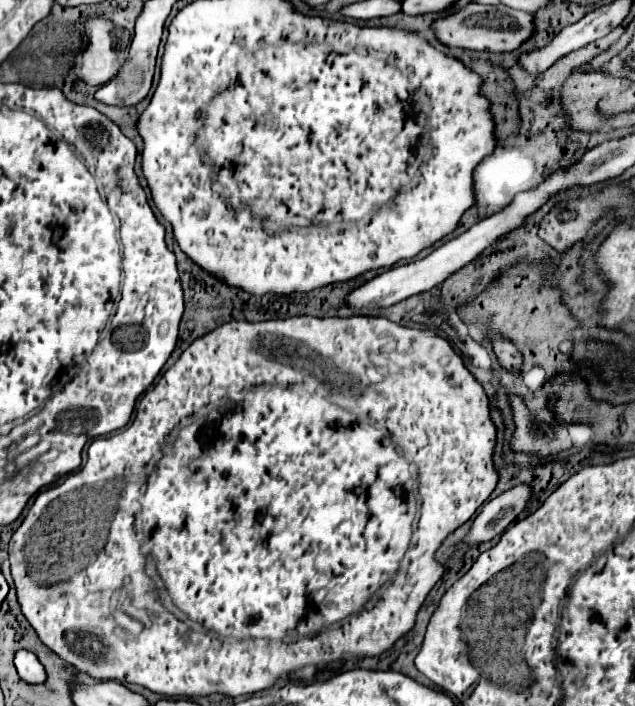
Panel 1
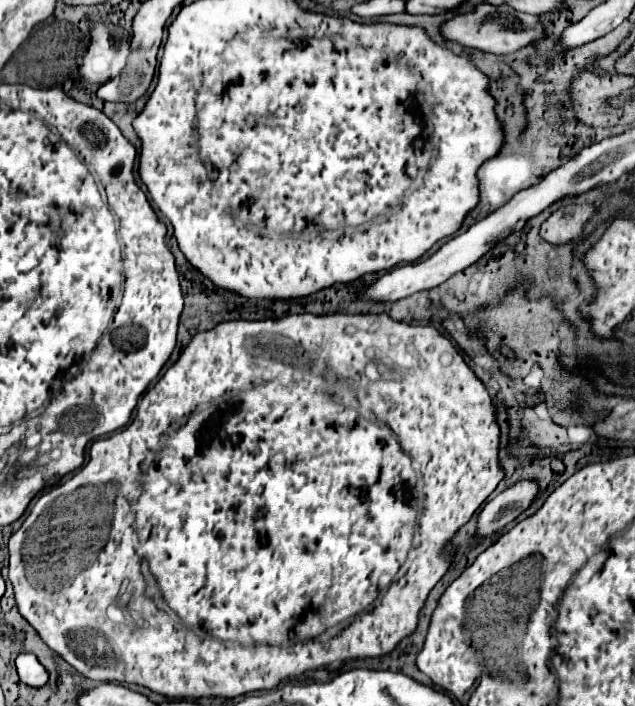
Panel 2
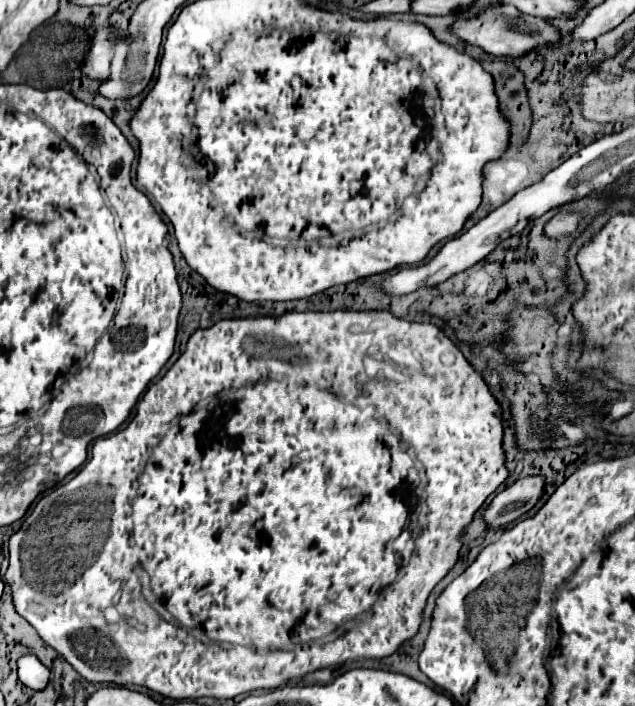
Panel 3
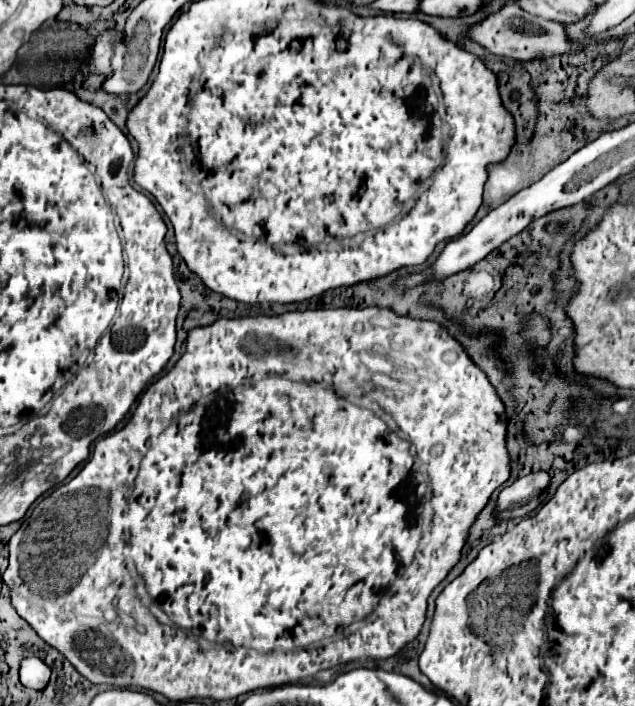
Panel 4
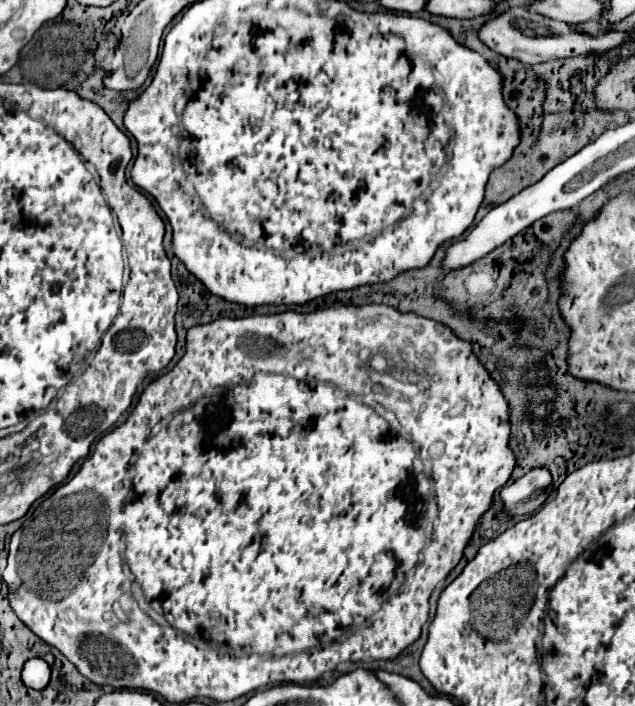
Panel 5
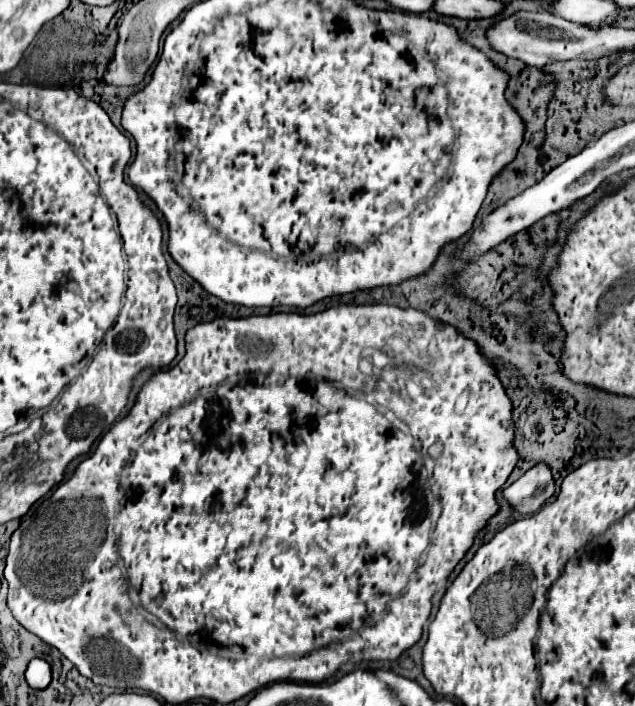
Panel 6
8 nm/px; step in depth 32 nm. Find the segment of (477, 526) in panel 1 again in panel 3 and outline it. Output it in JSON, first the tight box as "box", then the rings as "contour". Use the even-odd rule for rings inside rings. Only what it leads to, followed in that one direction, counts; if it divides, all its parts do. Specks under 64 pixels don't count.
{"box":[482,476,544,530],"contour":[[[528,476],[516,480],[512,486],[502,490],[482,514],[486,530],[502,528],[508,522],[514,522],[516,518],[526,514],[540,498],[542,486],[544,486],[542,476]]]}

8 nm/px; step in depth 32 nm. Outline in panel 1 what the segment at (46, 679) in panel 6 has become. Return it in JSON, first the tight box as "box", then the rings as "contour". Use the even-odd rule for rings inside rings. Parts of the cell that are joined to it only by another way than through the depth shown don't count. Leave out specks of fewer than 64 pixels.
{"box":[14,650,46,684],"contour":[[[18,650],[14,654],[14,666],[20,674],[20,678],[28,684],[40,684],[46,680],[46,670],[40,664],[38,656],[32,654],[30,650]]]}

